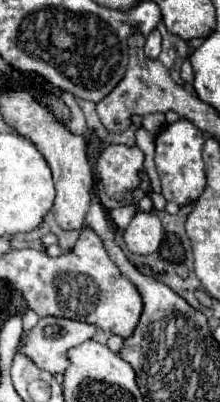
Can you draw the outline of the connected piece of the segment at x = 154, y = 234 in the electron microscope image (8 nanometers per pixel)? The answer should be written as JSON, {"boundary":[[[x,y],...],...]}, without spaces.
{"boundary":[[[136,212],[122,238],[132,254],[152,254],[158,252],[162,244],[164,228],[154,212]]]}

